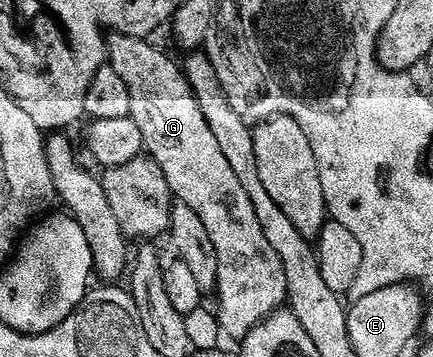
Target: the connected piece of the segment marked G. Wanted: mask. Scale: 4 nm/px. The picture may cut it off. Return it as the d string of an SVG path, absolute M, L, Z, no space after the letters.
M115 34L111 39L114 40L110 43L108 66L114 70L116 77L125 87L125 94L129 99L128 115L138 126L145 154L154 160L154 164L166 178L169 194L181 206L187 207L196 215L202 226L205 242L212 252L214 279L218 282L219 308L217 307L216 316L219 328L225 334L227 331L230 335L238 335L237 337L245 336L255 323L279 310L284 299L284 287L280 282L279 272L264 246L262 231L253 214L244 210L244 203L240 198L234 174L230 166L226 164L226 159L222 156L222 151L219 150L210 127L204 121L202 111L193 99L193 92L180 78L179 70L177 73L170 64L169 57L161 55L152 44L145 43L147 40L142 37Z

